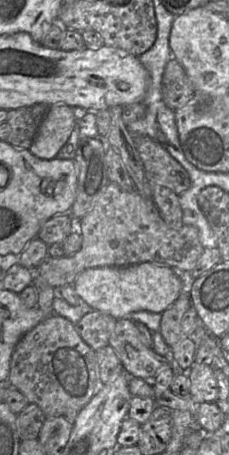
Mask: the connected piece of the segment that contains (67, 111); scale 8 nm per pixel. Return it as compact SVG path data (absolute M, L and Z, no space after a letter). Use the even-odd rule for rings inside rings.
M65 104L50 106L28 150L37 158L54 159L75 125L73 107Z

